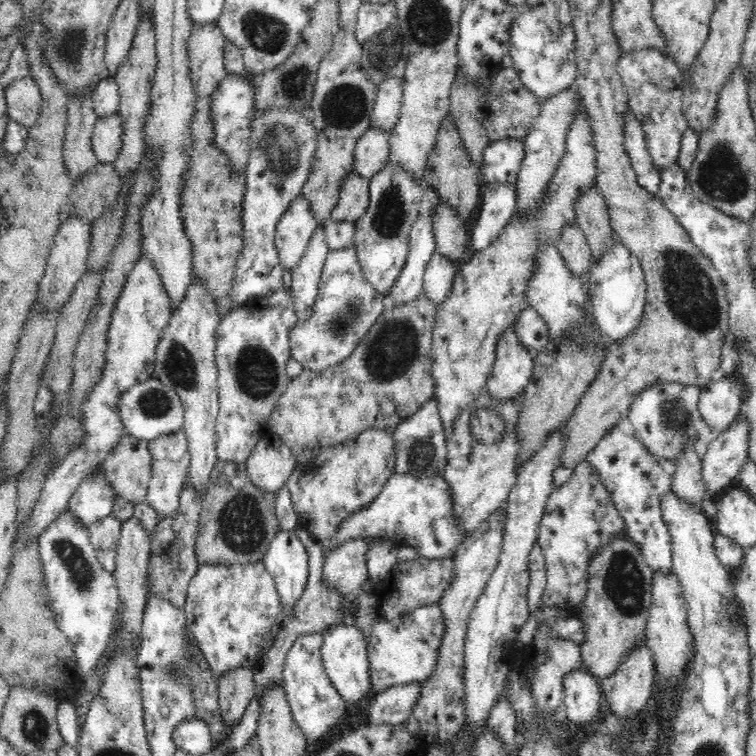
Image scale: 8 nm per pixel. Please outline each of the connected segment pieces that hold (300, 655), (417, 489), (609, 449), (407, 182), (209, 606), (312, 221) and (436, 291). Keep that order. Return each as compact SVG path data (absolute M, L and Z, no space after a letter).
M306 633L294 638L293 645L286 653L283 668L283 689L290 705L296 725L302 729L309 740L320 740L328 732L338 728L347 714L348 704L334 688L322 664L321 646L323 633Z
M443 472L434 476L416 476L414 474L394 473L384 485L381 493L369 505L349 514L338 527L335 535L324 539L321 547L326 557L330 551L354 538L371 538L372 536L387 537L394 542L406 544L416 550L420 557L424 558L452 558L455 550L466 538L461 535L457 527L457 518L453 515L453 500L450 485L444 480Z
M617 425L594 446L586 460L610 491L610 498L624 519L626 536L636 543L652 572L672 573L671 536L661 515L661 498L671 489L672 475L659 466L637 437L624 435Z
M388 159L386 166L382 167L369 180L370 204L366 212L355 220L355 233L353 236L353 247L356 249L358 260L360 261L364 276L367 281L379 293L388 294L392 285L397 281L401 270L404 268L410 242L410 232L412 225L418 218L418 212L421 210L422 200L426 194L426 187L418 183L418 179L410 173L406 173L400 165Z
M263 561L248 563L248 570L244 567L238 563L199 563L187 588L185 626L218 676L238 667L256 668L266 650L272 648L285 618L274 577Z
M300 193L276 225L275 243L284 268L292 271L300 262L318 225L308 201Z
M434 251L432 258L427 262L423 276L423 290L425 295L436 303L436 308L450 294L457 270L457 265L438 251Z

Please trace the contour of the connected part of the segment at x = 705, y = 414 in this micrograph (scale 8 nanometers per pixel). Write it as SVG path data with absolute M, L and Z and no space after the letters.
M733 374L702 387L697 407L710 430L728 430L745 406L746 391L740 377Z

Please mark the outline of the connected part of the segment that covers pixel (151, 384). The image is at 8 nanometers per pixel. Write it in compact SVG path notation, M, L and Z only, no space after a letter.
M156 378L139 383L132 386L130 390L126 390L120 398L118 408L125 432L140 440L151 441L160 436L172 434L183 426L184 408L182 408L182 399L174 390L164 386Z

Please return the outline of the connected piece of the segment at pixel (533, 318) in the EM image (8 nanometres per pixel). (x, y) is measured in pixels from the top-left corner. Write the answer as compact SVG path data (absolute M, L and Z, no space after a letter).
M532 306L520 312L512 328L514 328L514 333L518 337L518 343L522 343L526 351L536 350L536 352L540 353L550 344L548 327L546 327L544 319Z

